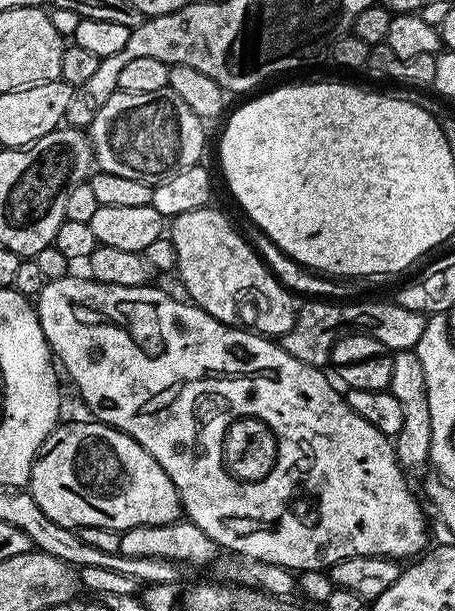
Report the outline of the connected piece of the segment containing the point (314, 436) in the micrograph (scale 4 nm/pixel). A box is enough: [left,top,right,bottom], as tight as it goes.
[34,274,429,570]

